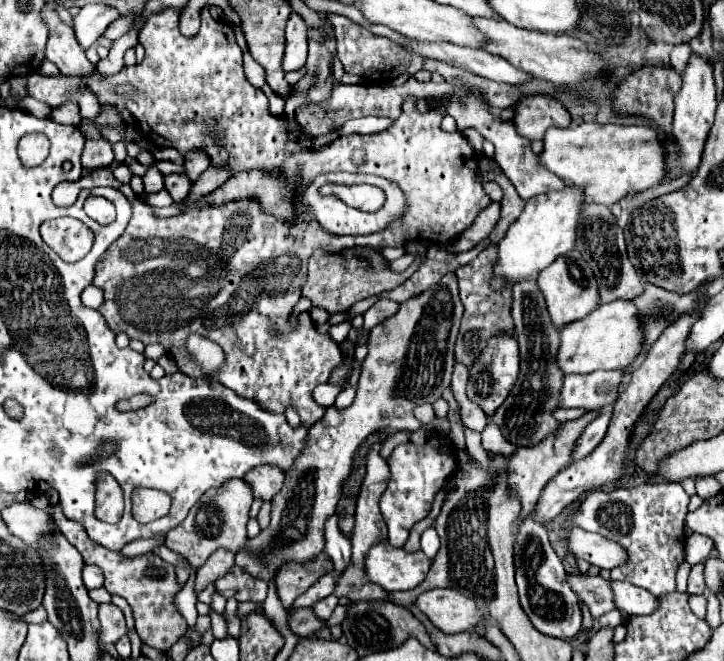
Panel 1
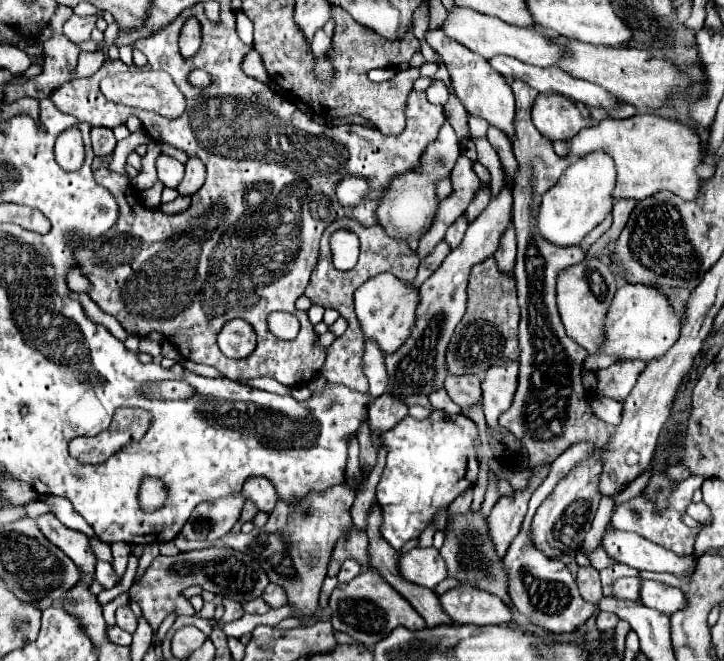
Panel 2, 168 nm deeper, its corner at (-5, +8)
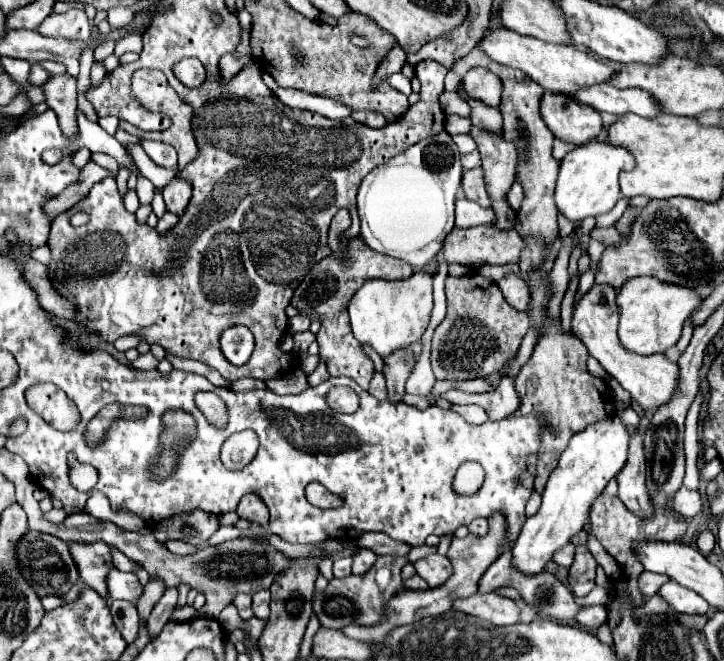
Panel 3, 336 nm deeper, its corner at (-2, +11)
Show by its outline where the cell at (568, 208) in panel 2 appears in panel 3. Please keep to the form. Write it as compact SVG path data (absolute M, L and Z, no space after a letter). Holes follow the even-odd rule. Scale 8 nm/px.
M592 140L576 146L572 152L566 154L566 158L560 164L560 174L554 194L558 212L572 222L610 212L620 198L618 174L632 168L634 168L634 156L626 148L610 144L608 140Z

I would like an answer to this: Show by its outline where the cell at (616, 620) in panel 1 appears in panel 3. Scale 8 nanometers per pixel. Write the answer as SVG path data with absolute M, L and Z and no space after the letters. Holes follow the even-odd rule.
M590 606L582 608L576 614L576 622L588 630L596 630L602 622L606 622L606 608L604 606Z

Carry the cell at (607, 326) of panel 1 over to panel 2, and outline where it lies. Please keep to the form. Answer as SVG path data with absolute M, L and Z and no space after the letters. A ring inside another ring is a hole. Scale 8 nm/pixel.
M625 283L617 289L615 299L607 311L607 321L605 321L605 329L603 329L605 341L597 353L591 353L585 357L583 367L587 371L599 371L599 369L609 367L615 361L659 359L677 341L679 327L681 327L679 317L675 317L671 313L665 295L661 295L655 289L641 285L641 283L635 283L635 285Z

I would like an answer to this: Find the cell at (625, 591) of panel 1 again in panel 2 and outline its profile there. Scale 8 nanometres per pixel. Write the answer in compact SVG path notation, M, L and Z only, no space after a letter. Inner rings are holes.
M641 579L639 599L643 601L643 605L655 607L657 611L665 615L673 615L685 605L685 595L681 589L659 583L659 581L649 581L649 579Z

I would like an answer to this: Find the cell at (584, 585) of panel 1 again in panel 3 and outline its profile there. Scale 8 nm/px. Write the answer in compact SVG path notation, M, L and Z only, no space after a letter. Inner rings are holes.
M642 572L640 578L638 578L638 586L640 586L640 592L644 596L654 596L658 590L660 590L660 584L666 584L670 582L668 576L664 574L654 574L654 572Z

